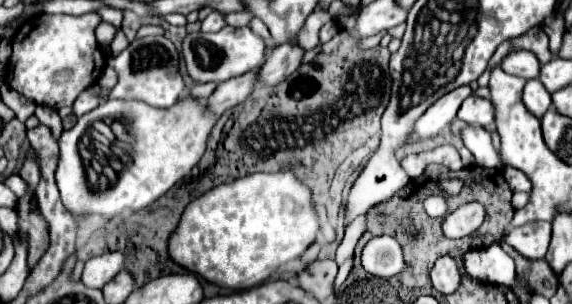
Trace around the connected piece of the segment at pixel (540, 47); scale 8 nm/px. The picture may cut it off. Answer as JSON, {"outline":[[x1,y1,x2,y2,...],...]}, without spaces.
{"outline":[[537,26,537,28,531,28,527,34,523,34,521,38,515,38,513,40,513,48,519,50,531,50,533,54,537,54,539,60,551,60,551,52,549,52,549,38,547,34]]}

